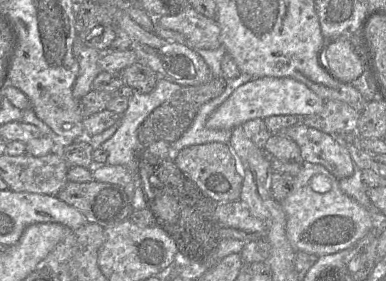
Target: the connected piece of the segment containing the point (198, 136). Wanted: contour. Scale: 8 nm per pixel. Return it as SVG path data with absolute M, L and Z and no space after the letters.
M250 74L239 75L235 79L226 79L224 91L216 98L203 104L191 126L176 142L170 143L173 149L173 159L182 149L192 146L205 144L209 142L229 143L232 131L231 130L212 130L206 127L206 122L210 115L241 85L251 81L253 77Z

